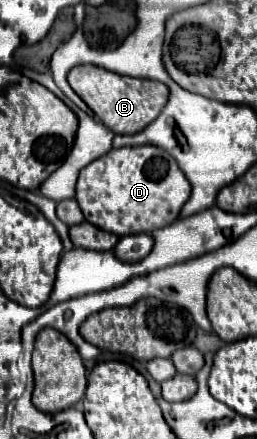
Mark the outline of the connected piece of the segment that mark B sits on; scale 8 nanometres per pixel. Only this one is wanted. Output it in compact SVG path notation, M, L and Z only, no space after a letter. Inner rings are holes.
M77 65L69 71L67 79L71 89L87 103L87 107L103 121L103 125L113 133L123 135L133 135L157 119L169 97L169 89L161 81L125 77L97 65Z

